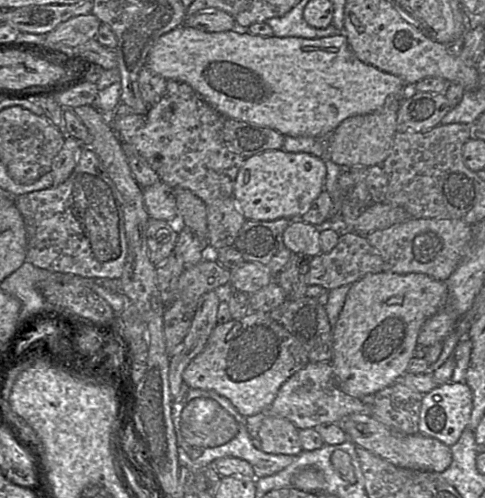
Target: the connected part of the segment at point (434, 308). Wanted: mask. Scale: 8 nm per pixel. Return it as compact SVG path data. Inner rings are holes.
M383 271L367 274L351 284L332 328L330 364L338 387L350 396L361 398L400 381L413 357L422 325L444 307L447 298L445 282L422 273Z

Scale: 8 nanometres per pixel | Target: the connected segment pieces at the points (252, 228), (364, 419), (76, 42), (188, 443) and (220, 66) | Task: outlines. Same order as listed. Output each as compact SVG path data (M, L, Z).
M288 218L272 221L246 220L233 246L241 252L245 261L262 263L273 275L277 275L292 259L293 255L296 255L283 243L283 233L291 222L292 220Z
M347 415L337 424L339 424L356 446L366 449L397 467L441 473L451 464L451 449L441 441L419 432L411 435L403 435L391 431L384 424L372 417L372 415Z
M93 13L80 15L59 24L46 34L44 42L38 42L47 52L62 52L64 46L77 47L95 38L102 21Z
M182 383L178 395L172 402L178 462L191 471L199 471L223 457L246 460L253 468L255 478L271 476L285 469L295 460L295 456L269 454L256 449L246 427L246 417L242 416L233 404L213 390L191 388Z
M183 23L158 38L149 52L146 66L167 80L174 79L188 83L196 94L206 100L216 111L226 118L242 120L248 123L269 127L277 130L284 136L293 137L309 136L324 138L330 135L345 119L355 115L372 113L382 108L388 98L405 96L406 92L411 88L406 87L399 77L383 72L374 66L362 62L350 48L344 32L321 38L277 37L275 35L254 35L250 32L239 33L233 30L223 32L206 32L191 26L187 26L185 23Z

